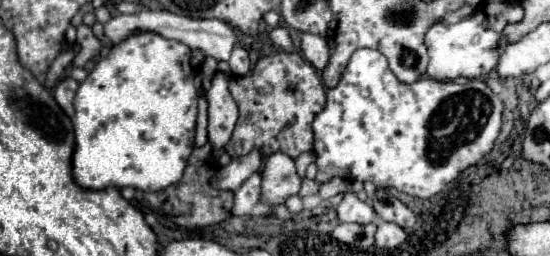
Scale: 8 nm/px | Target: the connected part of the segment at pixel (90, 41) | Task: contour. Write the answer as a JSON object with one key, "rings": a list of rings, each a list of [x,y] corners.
{"rings":[[[83,24],[77,28],[77,44],[79,44],[79,52],[77,52],[75,60],[73,60],[75,66],[83,68],[95,54],[101,52],[99,38],[95,38],[95,34],[91,32],[91,28],[83,26]]]}

